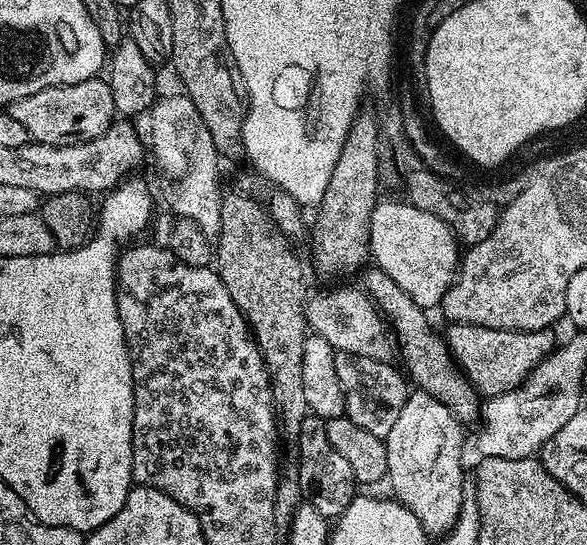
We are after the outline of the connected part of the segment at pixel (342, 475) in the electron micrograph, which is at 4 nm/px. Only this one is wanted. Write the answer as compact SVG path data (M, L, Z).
M310 416L303 420L299 428L299 440L296 443L299 448L299 484L301 497L308 505L314 506L323 517L336 520L353 502L359 484L347 465L347 459L335 452L335 447L331 445L325 424L326 419Z

